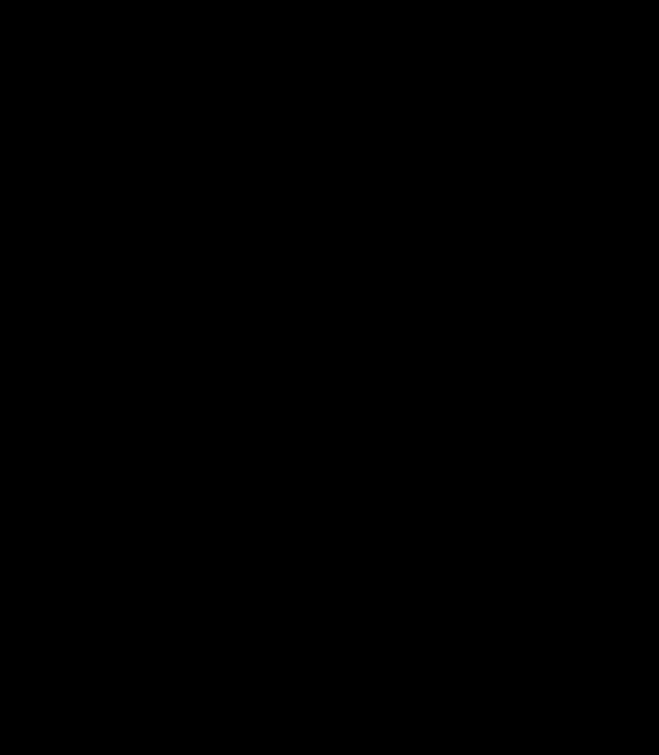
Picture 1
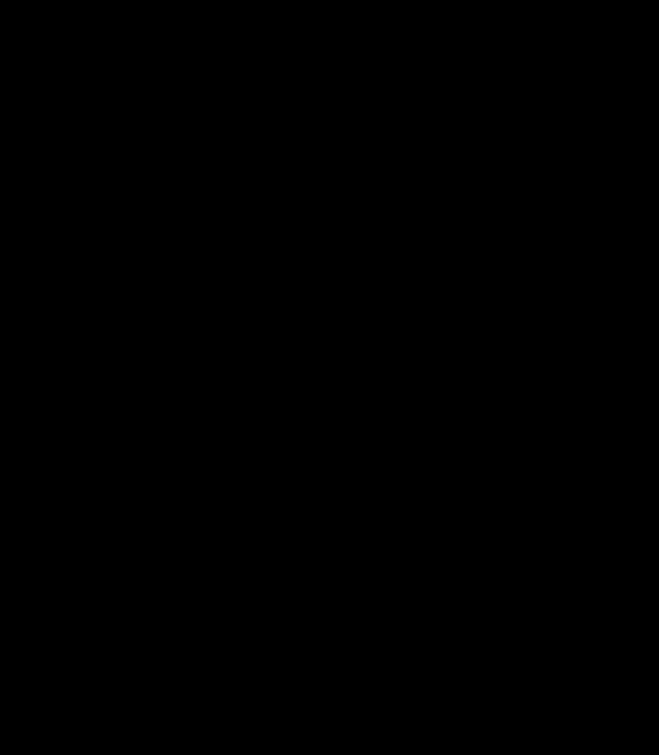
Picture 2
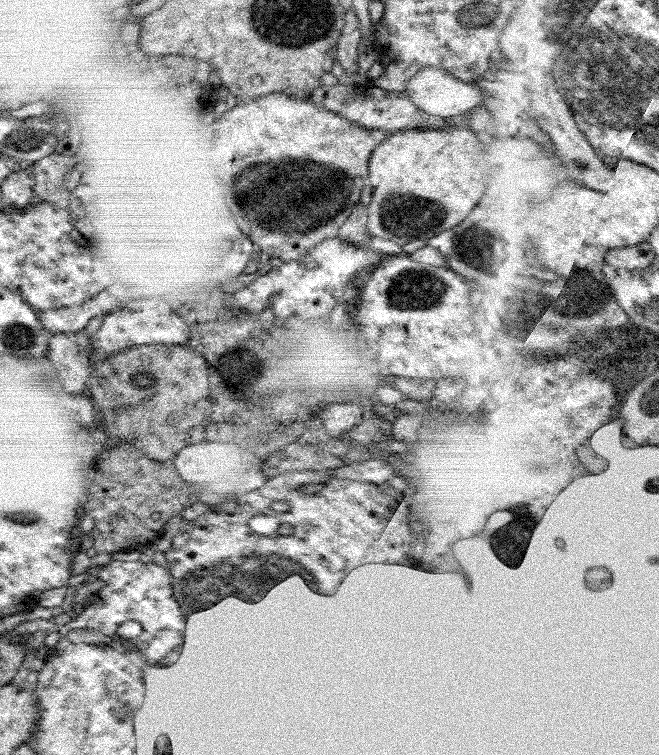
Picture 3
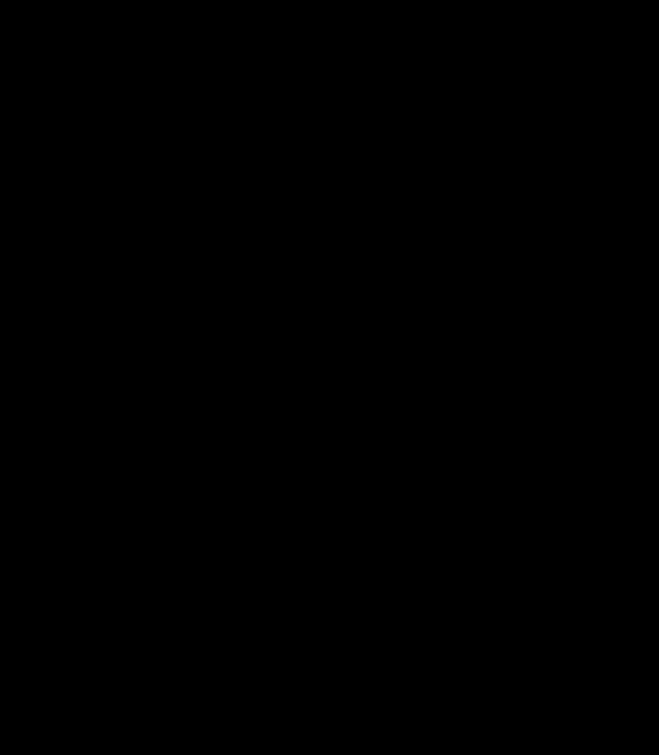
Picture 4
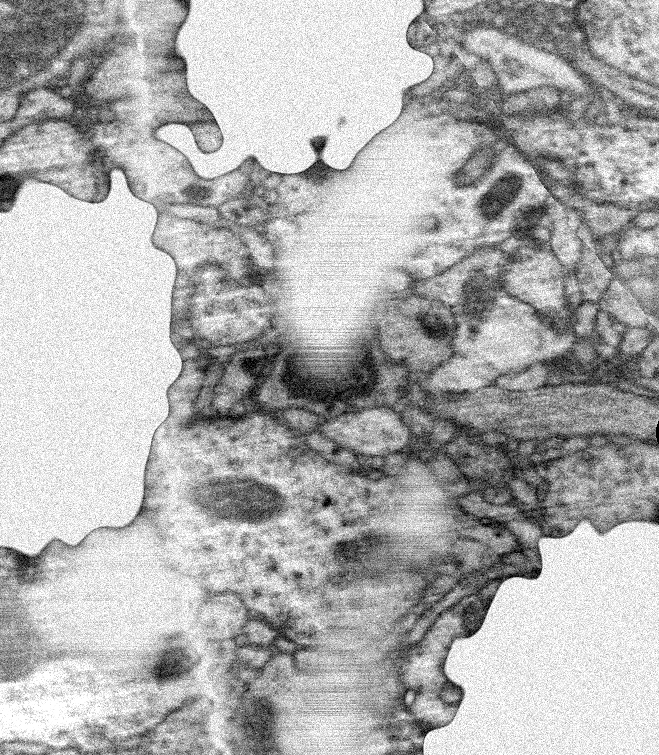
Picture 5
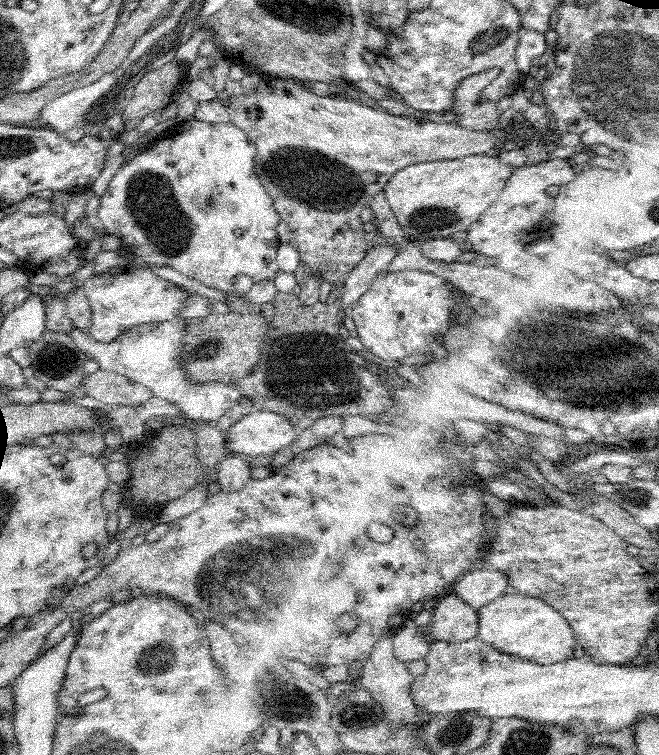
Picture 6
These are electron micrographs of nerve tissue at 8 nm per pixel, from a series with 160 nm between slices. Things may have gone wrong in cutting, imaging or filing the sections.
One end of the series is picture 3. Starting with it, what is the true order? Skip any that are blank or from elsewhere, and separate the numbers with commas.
3, 6, 5

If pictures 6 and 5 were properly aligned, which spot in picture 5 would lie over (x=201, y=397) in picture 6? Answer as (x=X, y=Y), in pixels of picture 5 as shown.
(x=450, y=391)

